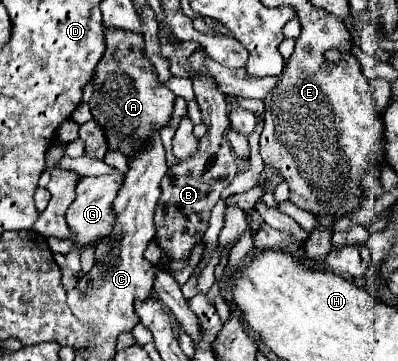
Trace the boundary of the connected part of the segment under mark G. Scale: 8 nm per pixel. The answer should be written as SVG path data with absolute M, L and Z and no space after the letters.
M115 168L113 174L107 174L107 176L83 176L79 178L77 182L77 198L73 200L73 204L67 208L67 222L69 222L69 228L71 228L71 240L83 248L85 244L93 244L93 240L97 236L103 236L107 232L113 230L113 224L115 224L115 210L113 210L113 202L117 198L117 192L121 188L125 180L125 174L121 170Z

